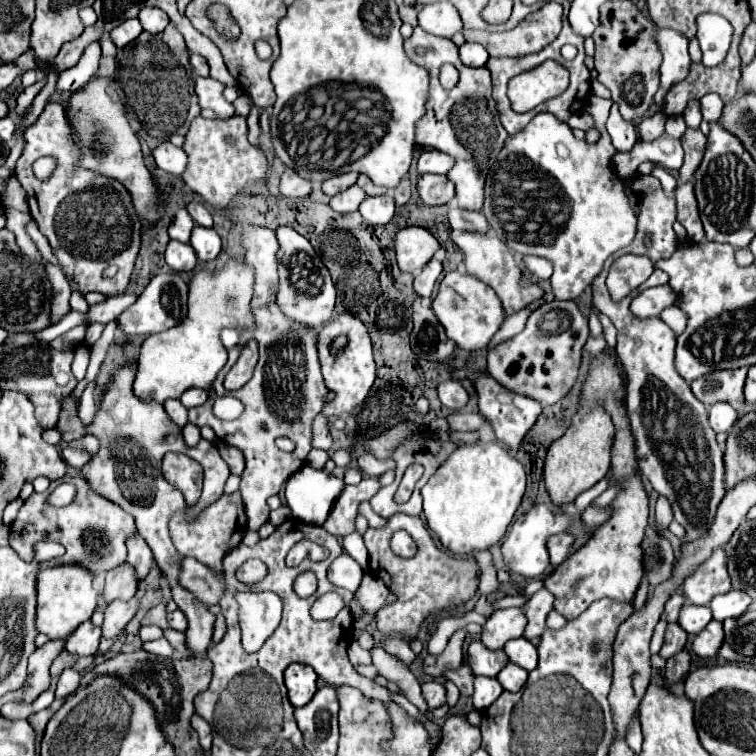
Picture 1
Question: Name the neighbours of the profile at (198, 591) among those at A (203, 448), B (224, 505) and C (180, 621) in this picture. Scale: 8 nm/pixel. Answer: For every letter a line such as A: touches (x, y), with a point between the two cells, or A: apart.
A: touches (187, 589)
B: touches (204, 564)
C: apart

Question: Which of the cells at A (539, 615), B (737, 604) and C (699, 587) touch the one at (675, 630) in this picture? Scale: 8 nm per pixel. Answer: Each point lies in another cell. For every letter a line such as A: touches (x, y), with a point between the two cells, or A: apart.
A: apart
B: apart
C: apart

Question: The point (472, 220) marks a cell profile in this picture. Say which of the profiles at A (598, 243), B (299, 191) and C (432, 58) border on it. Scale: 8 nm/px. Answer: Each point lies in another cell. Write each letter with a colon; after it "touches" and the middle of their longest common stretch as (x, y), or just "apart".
A: touches (486, 219)
B: apart
C: touches (466, 209)

